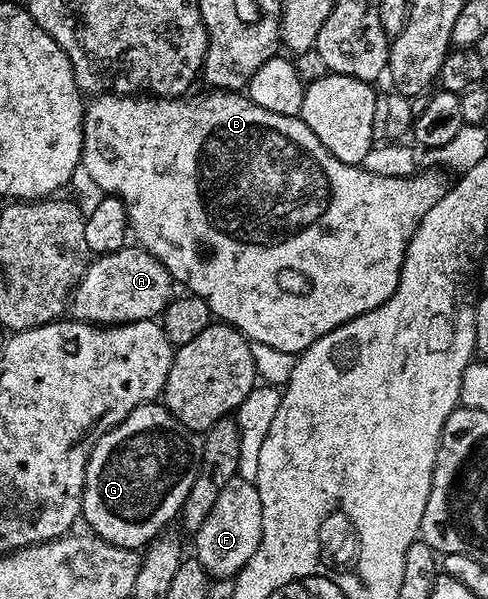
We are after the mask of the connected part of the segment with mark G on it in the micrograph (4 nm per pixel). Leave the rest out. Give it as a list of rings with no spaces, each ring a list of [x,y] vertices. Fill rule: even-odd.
[[[159,402],[142,404],[133,409],[123,421],[111,428],[93,446],[83,483],[82,519],[94,535],[122,548],[142,549],[164,531],[174,516],[180,515],[189,486],[197,478],[203,453],[200,433],[187,428],[170,410]]]

